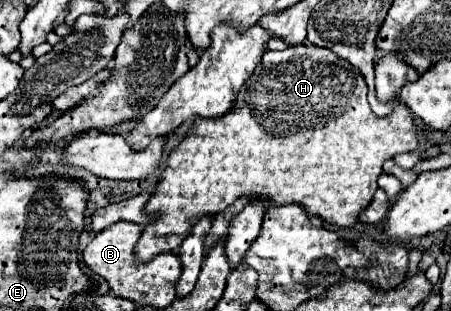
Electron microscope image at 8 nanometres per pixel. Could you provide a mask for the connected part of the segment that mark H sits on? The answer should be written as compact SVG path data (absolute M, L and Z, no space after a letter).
M305 43L295 49L265 51L261 63L237 93L229 113L211 121L199 119L185 141L169 155L167 167L145 205L145 213L155 215L155 221L143 227L143 235L135 245L135 263L147 263L167 251L177 253L201 217L215 217L239 197L267 205L297 203L309 217L319 217L341 229L353 227L373 201L383 163L397 153L415 151L419 145L417 125L409 109L397 99L393 103L395 111L389 117L377 117L367 103L363 75L345 63L333 65L327 49Z

